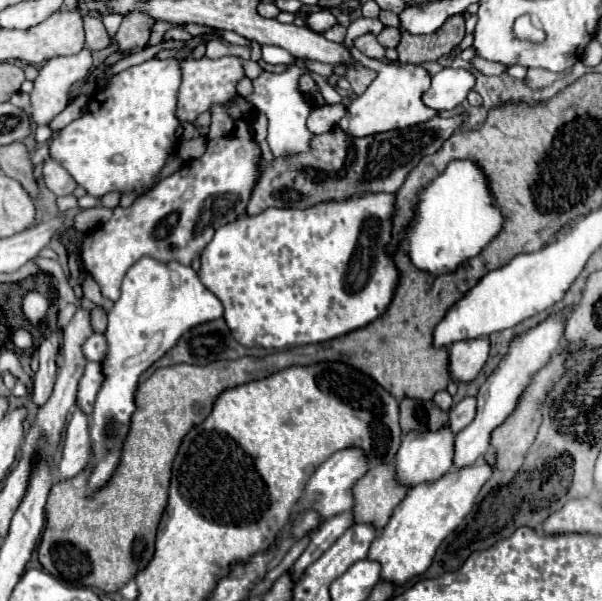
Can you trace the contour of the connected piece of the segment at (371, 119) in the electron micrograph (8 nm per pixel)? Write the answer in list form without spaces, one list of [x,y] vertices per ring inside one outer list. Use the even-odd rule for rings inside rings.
[[[354,45],[346,47],[348,53],[354,57],[356,63],[366,65],[370,69],[378,71],[378,77],[372,81],[372,85],[366,89],[364,95],[354,97],[346,105],[346,113],[338,123],[338,129],[348,133],[350,137],[368,137],[374,133],[384,133],[392,129],[404,129],[418,123],[424,123],[436,115],[434,109],[426,107],[422,103],[422,93],[430,87],[430,75],[420,65],[402,65],[402,63],[390,63],[390,61],[376,61],[372,57],[362,55]]]

